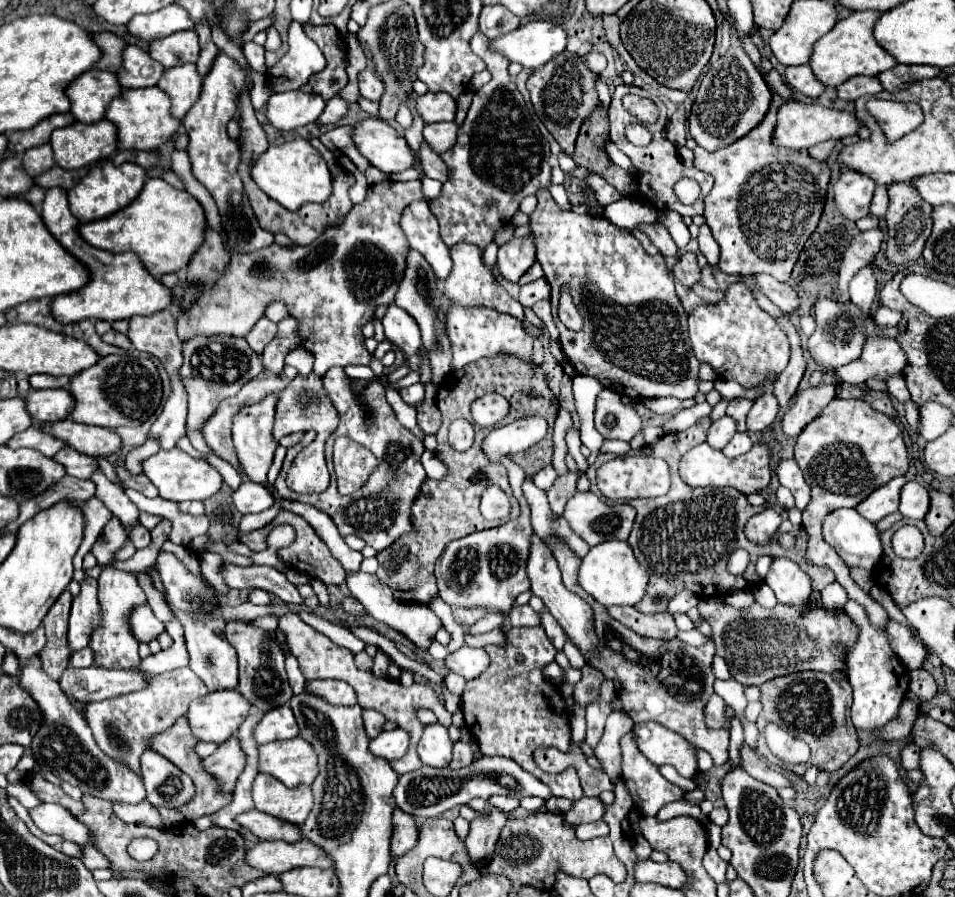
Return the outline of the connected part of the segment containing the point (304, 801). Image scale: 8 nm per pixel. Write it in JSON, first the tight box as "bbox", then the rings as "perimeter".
{"bbox":[253,774,313,826],"perimeter":[[[257,774],[253,782],[253,802],[263,814],[303,826],[313,808],[313,792],[309,786],[289,790],[287,786],[281,786],[281,782],[269,778],[269,774]]]}

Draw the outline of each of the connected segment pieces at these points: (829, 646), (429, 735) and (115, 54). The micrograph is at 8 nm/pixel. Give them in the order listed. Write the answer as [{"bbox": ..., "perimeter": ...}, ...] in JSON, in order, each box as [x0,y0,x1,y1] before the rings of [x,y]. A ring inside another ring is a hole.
[{"bbox":[697,598,859,686],"perimeter":[[[701,598],[697,610],[713,628],[711,638],[717,644],[717,654],[725,658],[731,676],[743,686],[761,686],[761,682],[767,682],[769,678],[797,670],[845,674],[847,650],[859,636],[859,628],[845,610],[827,610],[823,606],[815,608],[811,602],[803,606],[777,604],[775,608],[753,604],[751,608],[737,610],[729,604],[719,604],[715,598]]]},{"bbox":[417,722,453,768],"perimeter":[[[439,722],[425,724],[423,736],[417,746],[417,754],[425,766],[443,768],[451,762],[451,748],[453,742],[449,740],[449,732]]]},{"bbox":[91,32,125,72],"perimeter":[[[109,32],[91,34],[91,38],[101,50],[101,58],[99,58],[99,62],[93,68],[109,70],[109,72],[119,70],[119,66],[121,66],[121,50],[125,48],[125,42],[119,36],[109,34]]]}]

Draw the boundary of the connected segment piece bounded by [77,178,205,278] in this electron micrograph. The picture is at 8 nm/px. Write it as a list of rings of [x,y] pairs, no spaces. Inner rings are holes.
[[[149,178],[139,196],[109,218],[79,224],[79,236],[95,248],[107,252],[135,252],[145,270],[159,278],[161,274],[177,272],[189,264],[189,258],[201,246],[201,226],[205,226],[205,212],[201,204],[189,194],[169,186],[161,178]]]

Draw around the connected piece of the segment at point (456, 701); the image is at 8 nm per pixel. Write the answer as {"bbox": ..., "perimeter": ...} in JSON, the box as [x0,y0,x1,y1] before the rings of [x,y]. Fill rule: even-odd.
{"bbox":[441,683,461,714],"perimeter":[[[445,683],[441,685],[441,690],[442,690],[443,702],[444,702],[446,709],[451,714],[454,714],[456,711],[460,709],[461,697],[456,694],[451,693],[447,689]]]}

